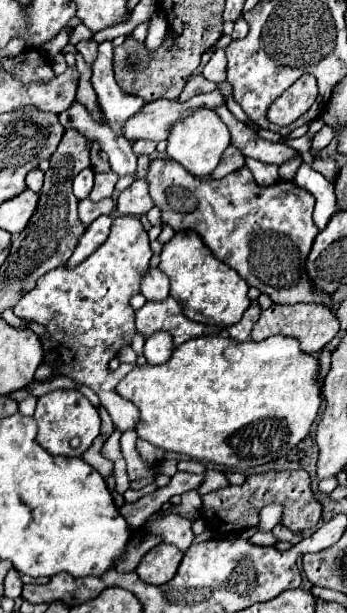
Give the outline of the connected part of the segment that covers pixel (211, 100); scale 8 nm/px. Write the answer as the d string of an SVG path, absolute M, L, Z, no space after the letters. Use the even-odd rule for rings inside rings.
M220 91L196 95L186 103L180 103L176 99L174 101L158 99L154 103L144 105L140 113L132 115L124 123L124 137L130 141L136 141L136 139L162 141L168 137L168 127L172 127L174 121L184 119L186 115L192 115L202 107L208 107L214 111L214 107L222 107L222 105L226 105L226 99L222 97Z

